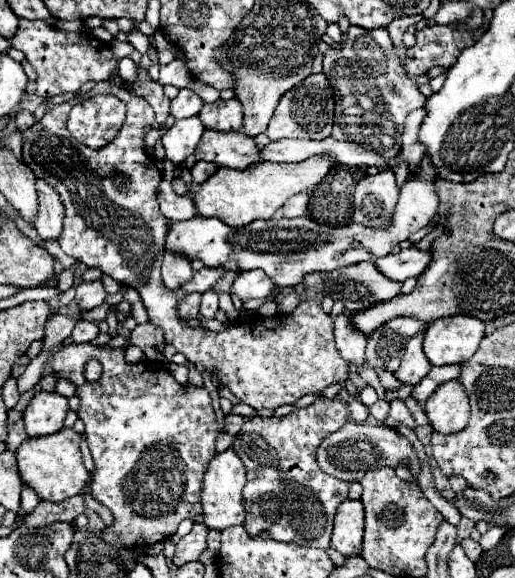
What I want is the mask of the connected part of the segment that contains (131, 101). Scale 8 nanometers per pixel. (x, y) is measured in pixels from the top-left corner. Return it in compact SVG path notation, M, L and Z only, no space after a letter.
M110 81L96 83L96 87L92 91L88 91L88 97L98 95L98 93L116 95L128 107L126 119L124 119L124 125L122 125L118 137L112 143L104 145L102 149L90 149L90 147L82 145L66 129L68 113L80 99L72 99L72 101L64 101L64 103L56 105L40 121L36 121L30 129L26 129L22 133L24 163L34 171L34 175L38 179L48 181L48 185L52 185L58 191L64 207L66 207L64 233L60 237L62 251L74 259L80 259L86 267L100 269L104 275L112 277L120 285L136 289L142 297L146 311L148 311L148 317L150 317L148 323L162 329L164 343L174 345L176 351L182 353L190 363L200 365L208 371L216 369L220 381L242 403L246 403L254 409L270 409L272 411L280 405L296 403L304 395L318 395L322 389L326 389L332 383L346 381L348 379L348 363L340 357L340 353L334 345L332 319L328 313L322 311L318 301L312 301L312 299L302 301L290 315L276 315L272 319L262 317L256 321L254 327L250 323L248 325L234 325L232 323L230 329L224 329L218 333L204 331L202 327L192 329L186 321L180 321L180 317L176 313L178 299L170 289L164 287L162 277L160 277L164 243L166 243L166 235L168 235L172 221L168 217L164 217L158 207L156 195L158 195L162 175L156 169L154 159L148 155L146 145L144 145L144 127L154 123L154 109L150 107L150 103L144 97L138 97L138 95L130 93L128 89L114 85Z

